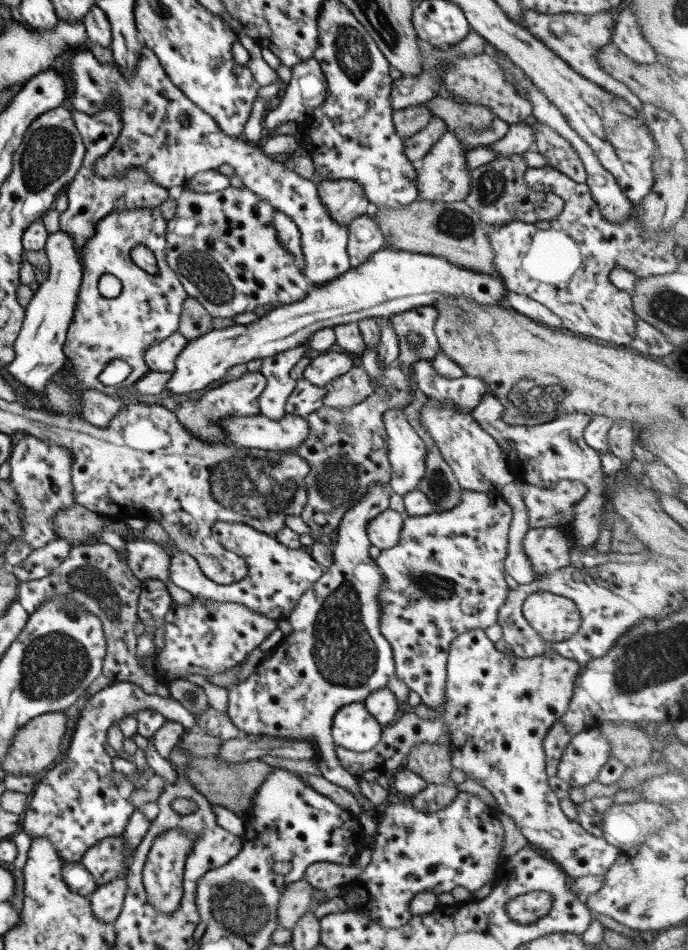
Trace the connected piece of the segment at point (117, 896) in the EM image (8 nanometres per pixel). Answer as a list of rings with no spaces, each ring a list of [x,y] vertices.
[[[125,874],[118,876],[107,884],[100,884],[88,896],[92,915],[99,922],[113,922],[120,913],[124,899],[126,880]]]

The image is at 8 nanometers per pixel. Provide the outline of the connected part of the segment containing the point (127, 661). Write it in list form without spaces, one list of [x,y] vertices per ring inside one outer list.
[[[102,541],[78,543],[72,546],[69,554],[51,574],[37,580],[19,582],[16,600],[28,613],[53,597],[75,601],[84,611],[93,613],[101,621],[107,648],[101,674],[107,676],[110,682],[130,682],[149,695],[169,699],[166,684],[158,677],[149,676],[136,661],[136,608],[141,581],[133,576],[126,562],[107,544]]]

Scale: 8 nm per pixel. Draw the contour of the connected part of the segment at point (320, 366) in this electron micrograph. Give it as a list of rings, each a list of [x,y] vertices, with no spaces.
[[[333,352],[321,353],[304,366],[302,378],[313,386],[323,388],[335,377],[345,374],[356,365],[356,360],[349,354]]]

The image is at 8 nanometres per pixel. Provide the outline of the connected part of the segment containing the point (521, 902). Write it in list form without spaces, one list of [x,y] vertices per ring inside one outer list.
[[[546,892],[520,894],[506,902],[509,918],[521,924],[529,924],[541,919],[551,908],[551,895]]]

